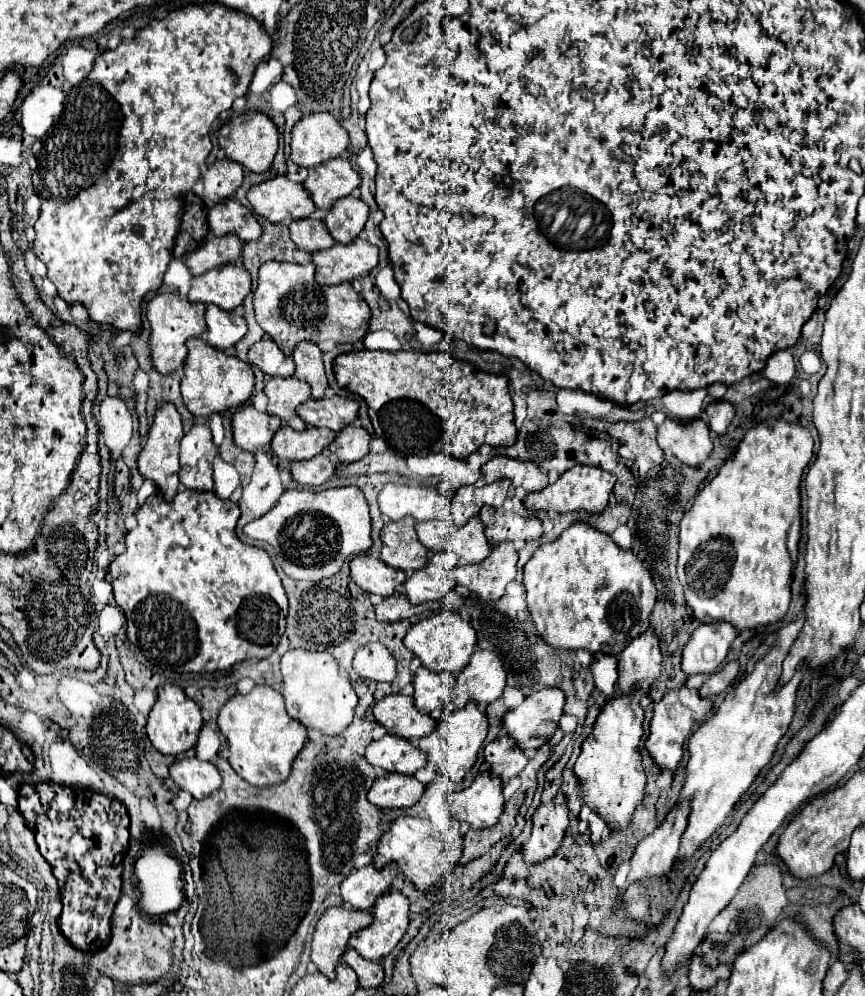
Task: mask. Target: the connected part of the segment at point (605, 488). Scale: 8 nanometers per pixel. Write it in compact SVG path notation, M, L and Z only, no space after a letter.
M577 464L571 470L563 472L555 484L547 486L541 492L529 494L523 504L527 504L527 508L533 508L533 510L549 510L549 512L587 510L591 514L599 514L607 506L609 496L613 492L613 486L615 486L615 476L613 474L609 474L601 468L595 468L595 466Z

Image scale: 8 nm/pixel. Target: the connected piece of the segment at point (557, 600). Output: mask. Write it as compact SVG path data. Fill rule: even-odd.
M575 522L571 524L555 542L551 544L543 544L533 556L531 560L525 564L523 568L523 586L527 590L527 606L529 606L529 612L533 616L533 622L535 622L535 628L539 632L539 636L553 648L557 650L587 650L591 654L597 654L597 652L609 652L611 648L615 648L615 654L619 654L623 650L623 646L627 646L627 642L631 642L631 638L637 638L639 634L643 634L649 626L649 616L653 612L653 606L655 606L655 600L657 600L657 590L655 590L655 584L653 584L653 576L649 572L649 568L631 552L631 550L623 550L619 548L609 534L593 528L591 524L587 522Z

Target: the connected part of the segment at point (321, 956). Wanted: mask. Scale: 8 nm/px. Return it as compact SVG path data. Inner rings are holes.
M349 906L327 908L315 926L311 944L311 960L317 964L319 972L327 978L333 978L335 966L347 950L349 936L369 926L371 922L371 912L351 910Z

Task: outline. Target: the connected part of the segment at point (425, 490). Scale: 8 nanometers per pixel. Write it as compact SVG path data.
M385 484L377 502L391 520L401 520L403 516L413 516L417 522L451 518L451 501L431 486Z

